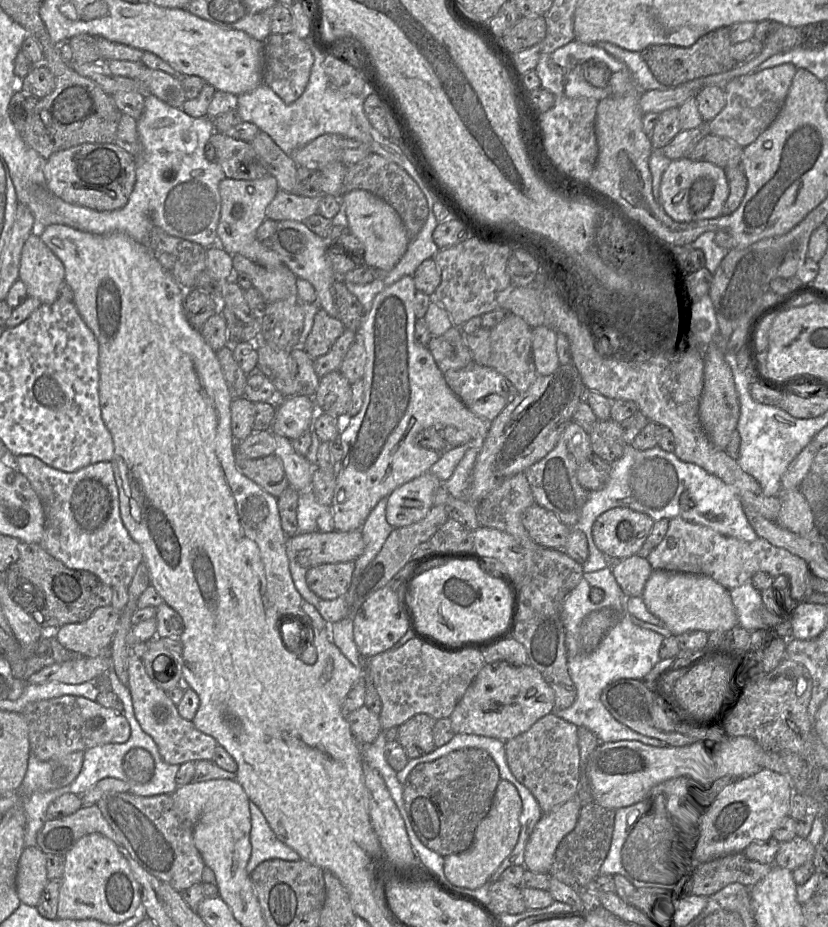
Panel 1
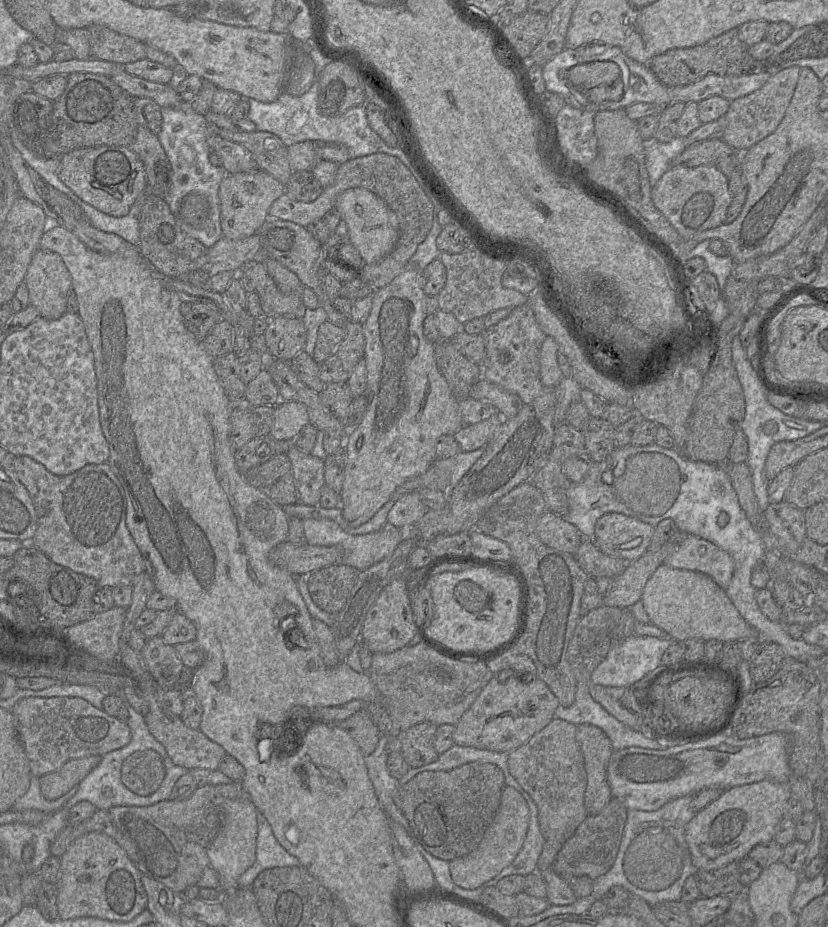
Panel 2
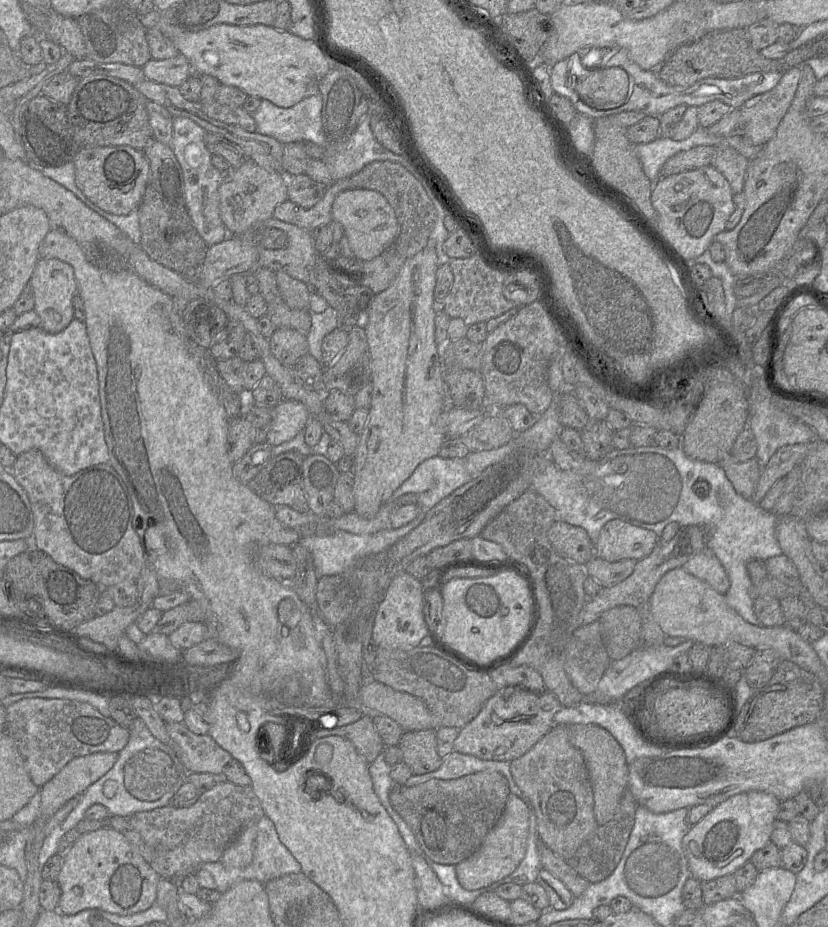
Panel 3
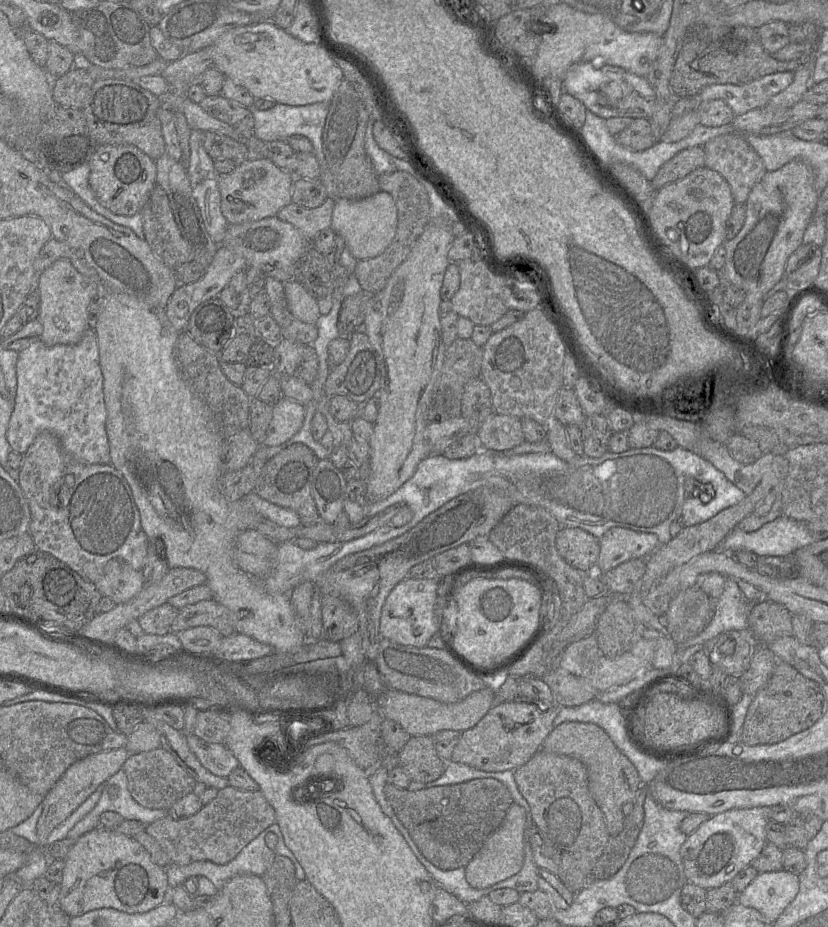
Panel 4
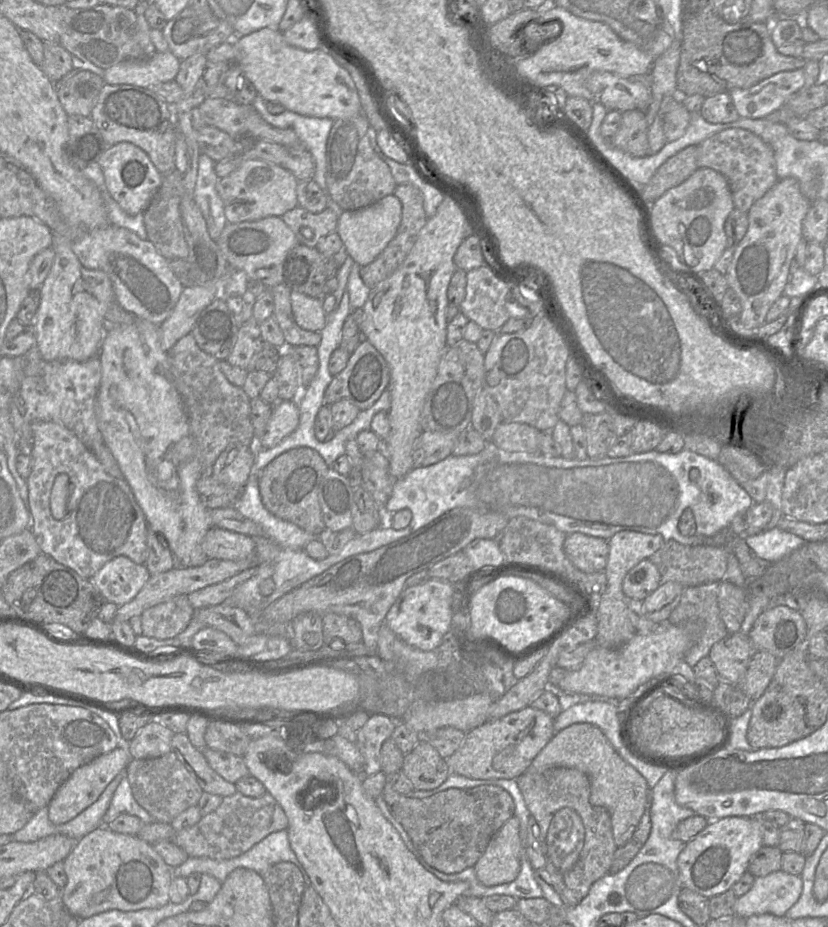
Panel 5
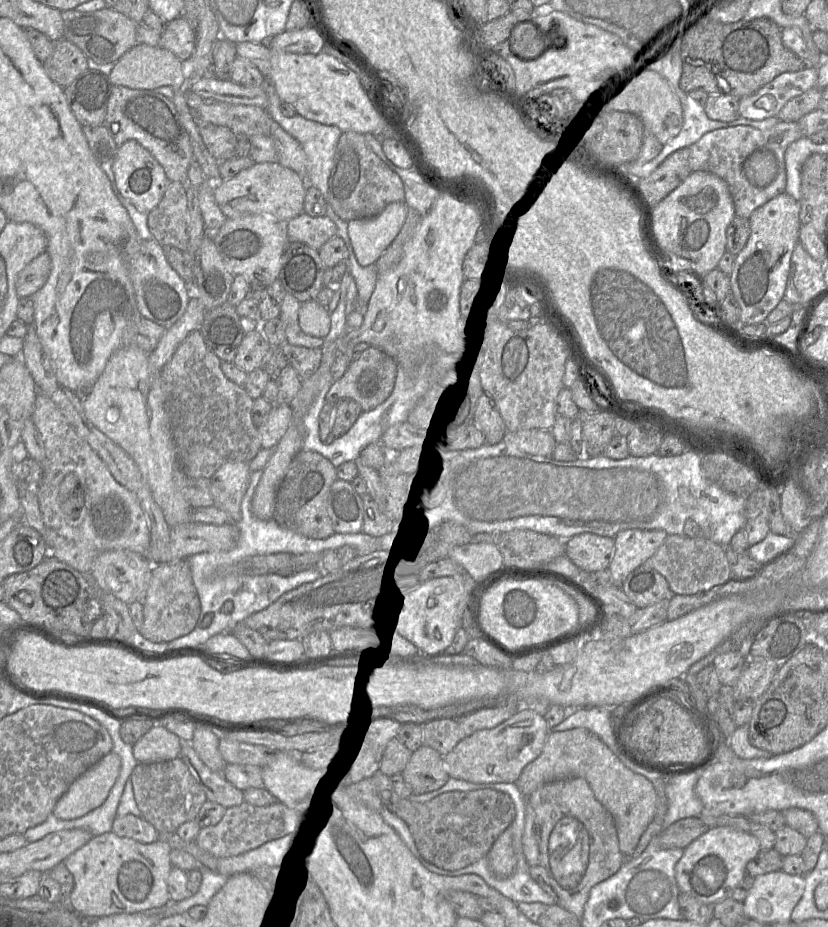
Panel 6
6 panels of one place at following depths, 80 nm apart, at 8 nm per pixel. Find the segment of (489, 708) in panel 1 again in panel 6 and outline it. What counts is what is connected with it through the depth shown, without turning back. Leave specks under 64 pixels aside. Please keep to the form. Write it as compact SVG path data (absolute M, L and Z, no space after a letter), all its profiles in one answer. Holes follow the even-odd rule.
M522 707L498 726L463 738L443 761L449 777L455 779L471 783L516 783L522 770L541 754L550 733L543 716Z

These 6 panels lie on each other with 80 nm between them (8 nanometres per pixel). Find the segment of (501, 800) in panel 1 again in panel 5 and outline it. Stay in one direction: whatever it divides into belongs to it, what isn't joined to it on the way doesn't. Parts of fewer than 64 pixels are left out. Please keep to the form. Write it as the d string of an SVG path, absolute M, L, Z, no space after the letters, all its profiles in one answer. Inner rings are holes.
M513 815L494 834L473 866L478 881L487 887L514 881L520 870L520 851L519 820Z

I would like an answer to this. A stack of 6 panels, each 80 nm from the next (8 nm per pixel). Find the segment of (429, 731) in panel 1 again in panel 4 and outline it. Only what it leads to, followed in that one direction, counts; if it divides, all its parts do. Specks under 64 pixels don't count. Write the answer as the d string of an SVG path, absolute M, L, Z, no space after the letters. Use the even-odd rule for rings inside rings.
M411 736L398 754L399 765L412 781L428 783L445 772L447 762L438 756L431 736Z

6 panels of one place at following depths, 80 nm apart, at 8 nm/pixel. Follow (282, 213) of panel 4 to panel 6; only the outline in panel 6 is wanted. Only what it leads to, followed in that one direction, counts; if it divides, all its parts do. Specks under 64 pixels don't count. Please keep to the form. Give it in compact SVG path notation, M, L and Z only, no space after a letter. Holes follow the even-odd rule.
M303 212L287 226L290 241L302 242L317 251L337 234L336 224L327 215L313 217Z

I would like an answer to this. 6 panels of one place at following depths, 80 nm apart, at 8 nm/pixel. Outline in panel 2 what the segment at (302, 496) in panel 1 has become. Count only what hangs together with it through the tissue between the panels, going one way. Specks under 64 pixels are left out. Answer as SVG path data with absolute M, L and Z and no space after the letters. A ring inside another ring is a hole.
M390 498L386 506L380 508L367 523L351 526L343 517L341 508L325 509L307 506L300 502L283 505L282 509L288 517L300 518L307 543L317 546L340 546L343 549L341 564L352 566L359 571L393 554L398 544L407 538L407 530L411 526L396 527L388 522L388 513L398 499Z

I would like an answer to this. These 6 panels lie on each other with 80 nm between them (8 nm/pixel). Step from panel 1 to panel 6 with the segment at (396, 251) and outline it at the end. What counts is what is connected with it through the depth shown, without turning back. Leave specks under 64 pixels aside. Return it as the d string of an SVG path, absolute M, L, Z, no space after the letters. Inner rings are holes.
M405 201L388 204L374 217L348 221L348 235L362 266L374 264L401 230L407 214Z

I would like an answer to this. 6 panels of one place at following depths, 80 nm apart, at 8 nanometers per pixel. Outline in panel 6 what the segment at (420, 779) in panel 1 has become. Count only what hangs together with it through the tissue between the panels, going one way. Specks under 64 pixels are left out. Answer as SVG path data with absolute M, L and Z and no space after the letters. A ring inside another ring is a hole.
M385 775L376 778L376 784L383 806L407 824L421 857L443 870L459 870L486 856L495 840L511 825L515 817L515 806L511 798L491 788L446 792L427 802L419 803L400 798L393 789L391 779Z

